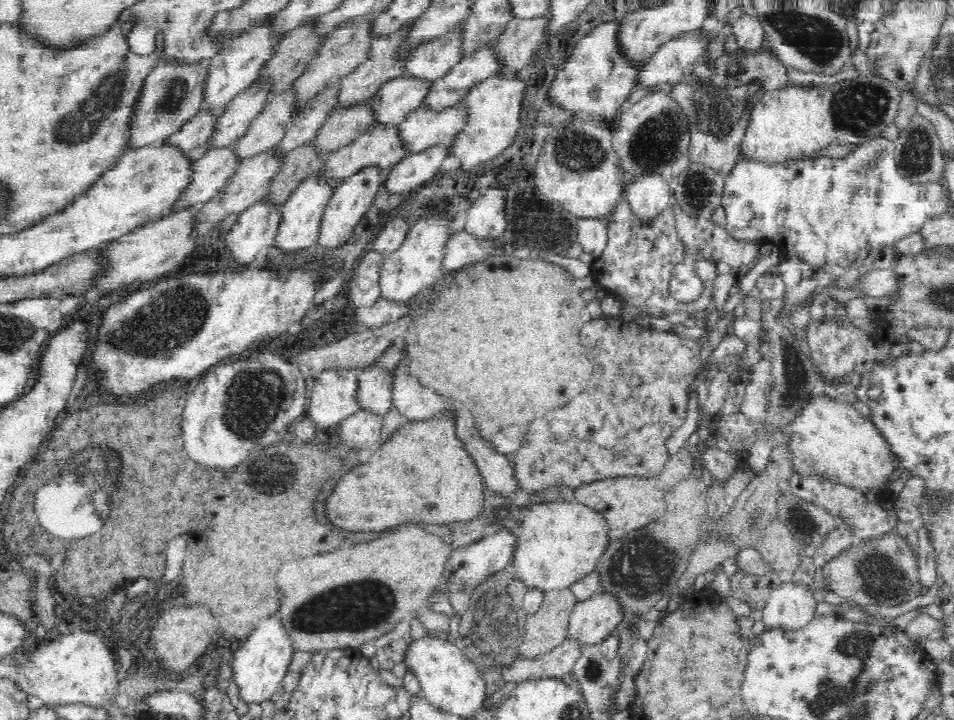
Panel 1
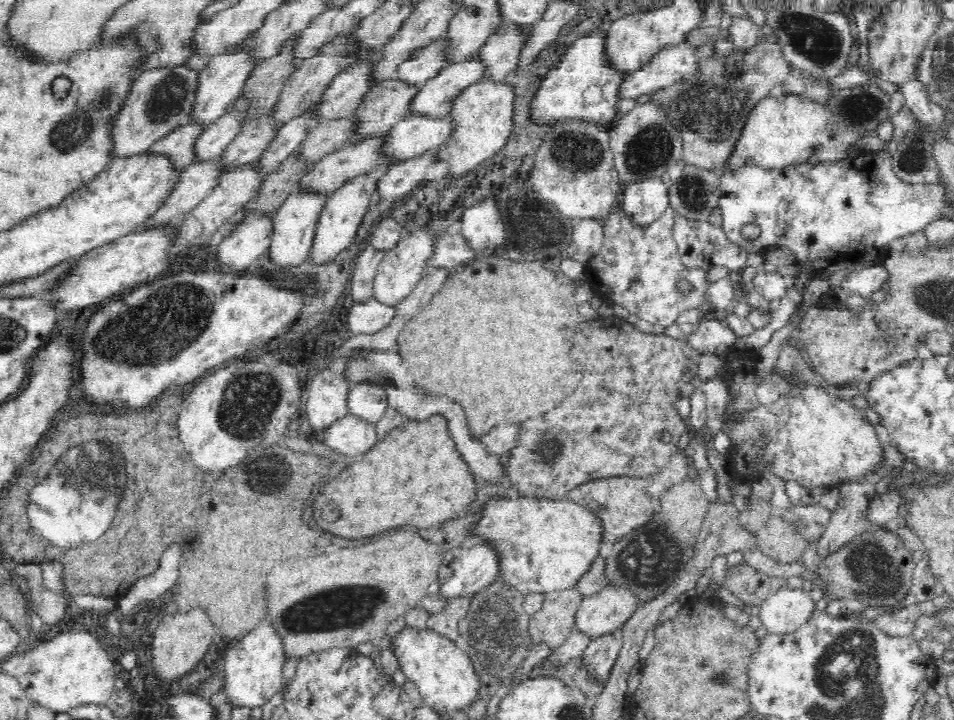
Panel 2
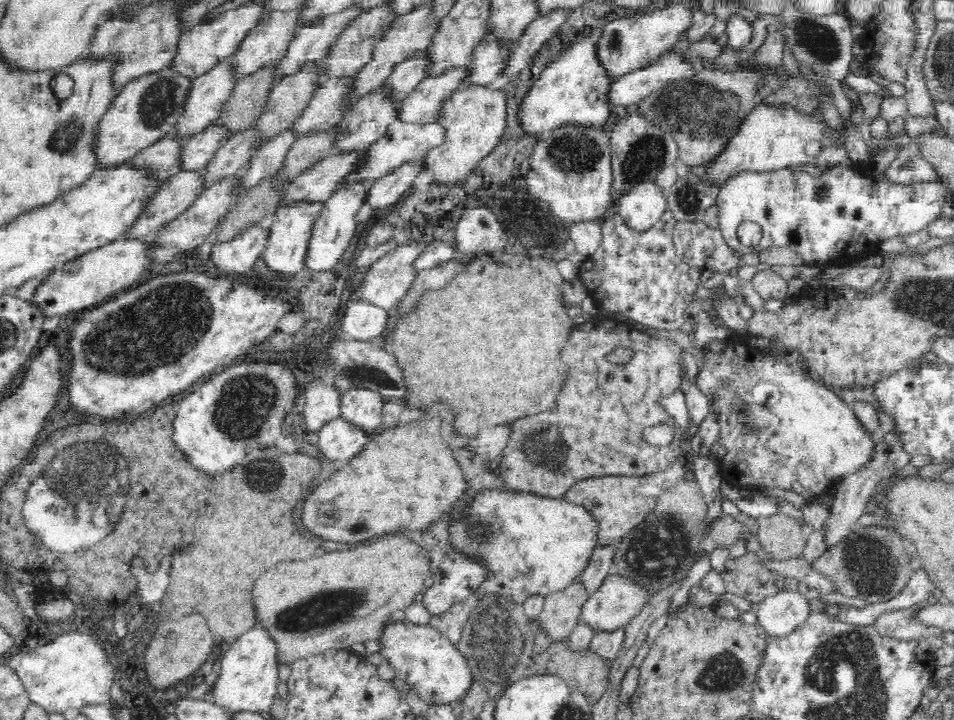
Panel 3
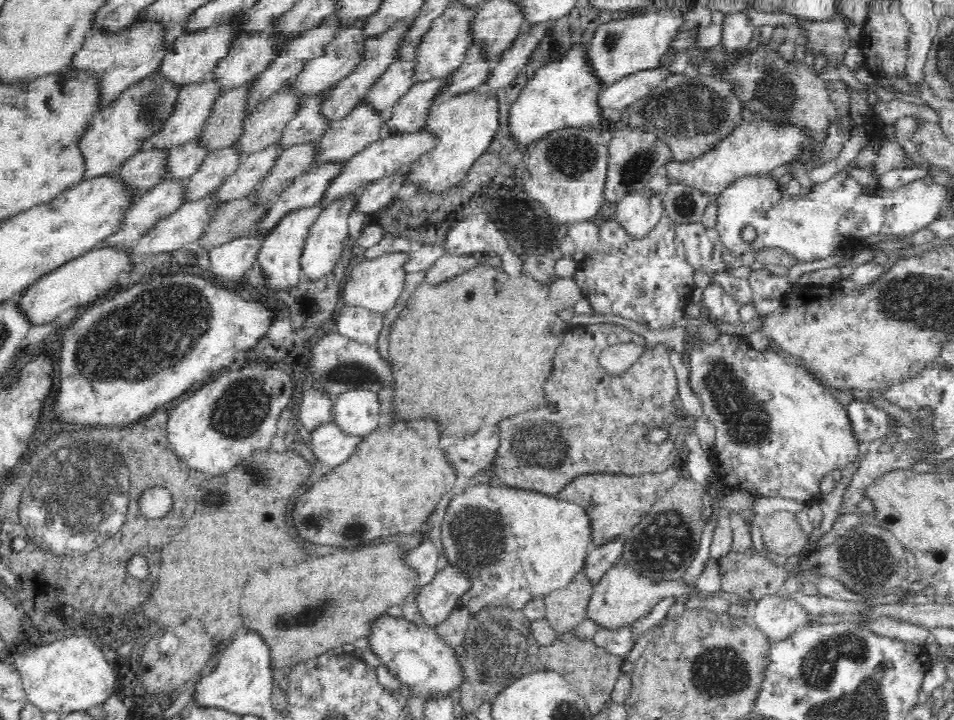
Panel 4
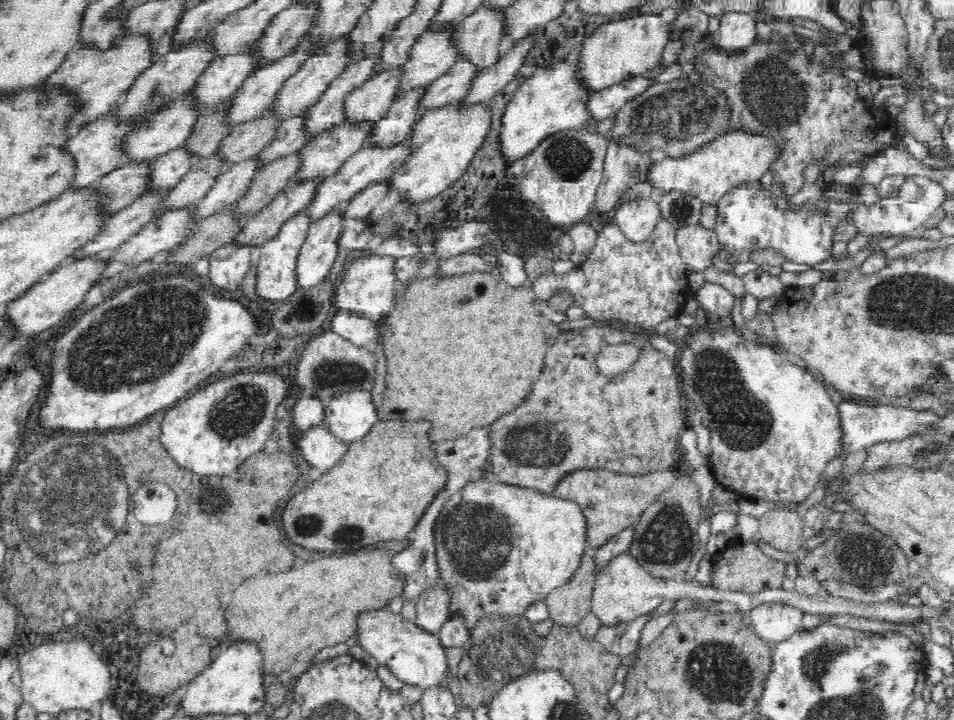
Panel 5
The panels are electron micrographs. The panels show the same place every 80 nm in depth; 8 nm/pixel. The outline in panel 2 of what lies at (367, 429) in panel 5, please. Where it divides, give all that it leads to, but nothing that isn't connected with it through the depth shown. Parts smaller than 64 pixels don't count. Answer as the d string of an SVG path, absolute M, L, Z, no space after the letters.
M362 380L350 390L348 407L351 415L360 416L366 421L377 423L388 410L388 394L383 386Z

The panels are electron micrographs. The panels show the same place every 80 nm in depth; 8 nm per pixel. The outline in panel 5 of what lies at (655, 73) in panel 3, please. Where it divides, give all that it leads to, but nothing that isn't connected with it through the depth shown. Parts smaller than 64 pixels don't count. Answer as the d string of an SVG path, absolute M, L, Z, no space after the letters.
M640 73L635 74L631 79L610 85L608 88L593 91L588 100L592 120L598 122L615 115L627 102L644 94L654 84L656 84L656 77L652 78L650 74Z

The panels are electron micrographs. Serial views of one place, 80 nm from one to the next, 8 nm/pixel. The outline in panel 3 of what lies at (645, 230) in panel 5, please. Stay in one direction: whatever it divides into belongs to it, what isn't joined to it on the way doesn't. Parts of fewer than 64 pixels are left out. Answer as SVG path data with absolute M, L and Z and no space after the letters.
M653 182L635 184L619 198L618 213L624 217L627 225L645 231L657 223L669 208L666 191Z

